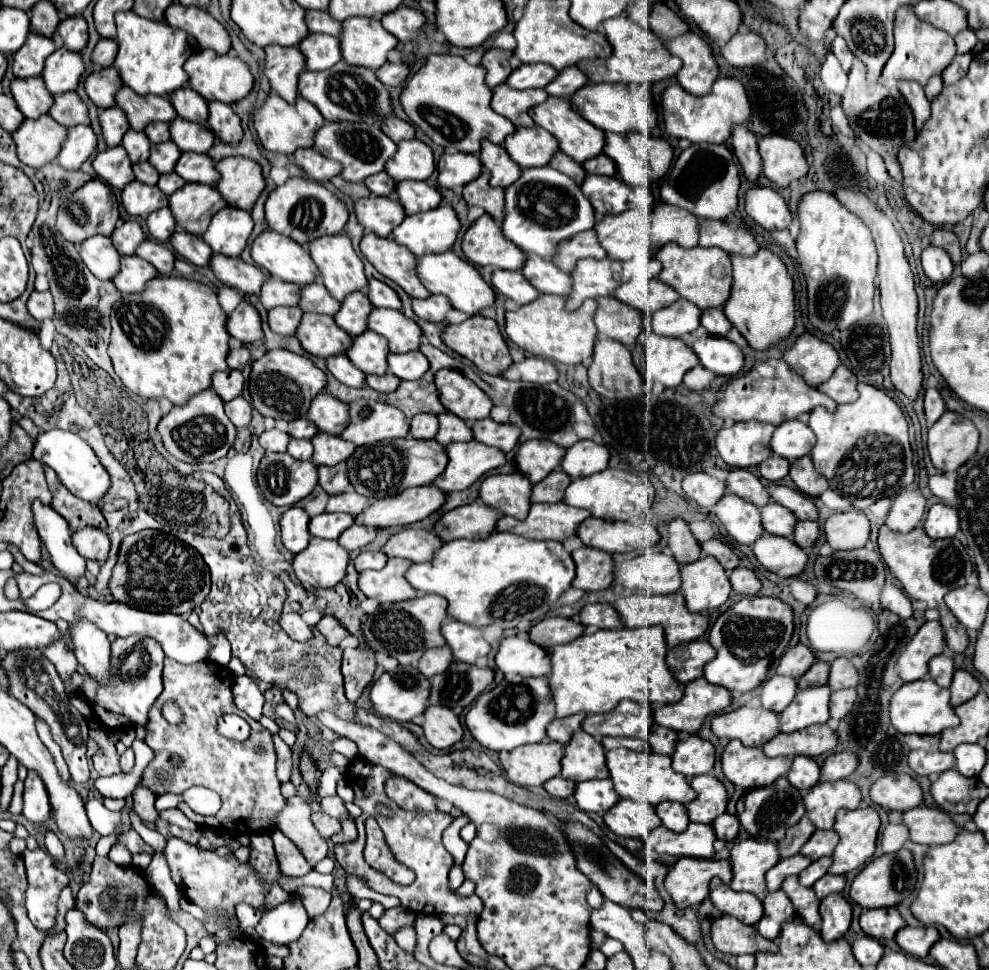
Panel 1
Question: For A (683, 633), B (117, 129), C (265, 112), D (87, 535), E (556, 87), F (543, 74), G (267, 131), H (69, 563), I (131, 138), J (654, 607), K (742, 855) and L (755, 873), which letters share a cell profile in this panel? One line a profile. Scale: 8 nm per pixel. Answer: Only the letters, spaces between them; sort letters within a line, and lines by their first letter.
A J
B
C G
D
E
F
H
I
K L

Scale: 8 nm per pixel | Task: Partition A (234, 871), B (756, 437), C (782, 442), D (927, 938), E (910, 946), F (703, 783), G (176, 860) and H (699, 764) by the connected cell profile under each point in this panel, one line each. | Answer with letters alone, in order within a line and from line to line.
A G
B
C
D E
F
H

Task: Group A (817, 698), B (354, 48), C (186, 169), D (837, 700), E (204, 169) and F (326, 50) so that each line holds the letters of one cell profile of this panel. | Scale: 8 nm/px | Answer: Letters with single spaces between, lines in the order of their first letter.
A
B
C E
D
F

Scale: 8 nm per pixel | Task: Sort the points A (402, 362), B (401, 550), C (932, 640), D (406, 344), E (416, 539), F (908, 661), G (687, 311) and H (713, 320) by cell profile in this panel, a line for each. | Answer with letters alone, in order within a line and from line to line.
A
B E
C F
D
G
H

